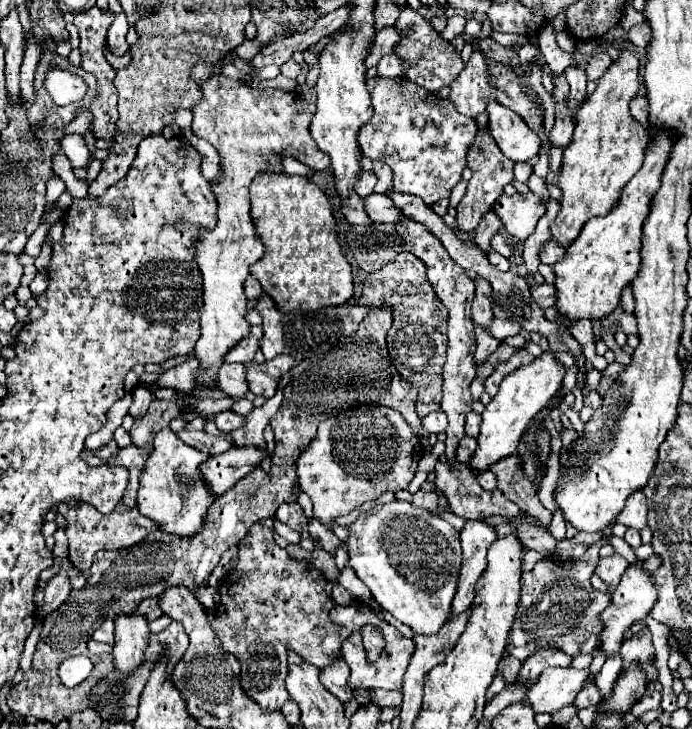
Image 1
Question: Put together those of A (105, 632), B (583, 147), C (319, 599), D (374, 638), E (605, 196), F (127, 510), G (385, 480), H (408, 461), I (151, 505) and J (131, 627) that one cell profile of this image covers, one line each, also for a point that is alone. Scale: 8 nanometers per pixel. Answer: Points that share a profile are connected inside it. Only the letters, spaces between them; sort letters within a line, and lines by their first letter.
A
B E
C
D
F
G H
I
J

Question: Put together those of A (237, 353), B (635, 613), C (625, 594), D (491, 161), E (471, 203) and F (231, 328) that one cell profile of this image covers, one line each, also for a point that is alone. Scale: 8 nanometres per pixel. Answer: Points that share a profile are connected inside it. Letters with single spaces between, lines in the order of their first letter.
A
B C
D E
F

